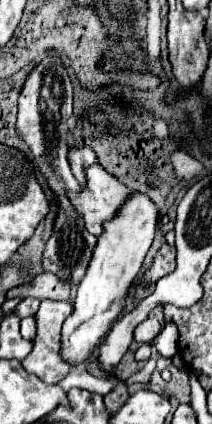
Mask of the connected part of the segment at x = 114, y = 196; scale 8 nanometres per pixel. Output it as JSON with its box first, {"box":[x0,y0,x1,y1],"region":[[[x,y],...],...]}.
{"box":[70,164,132,236],"region":[[[94,164],[86,170],[88,188],[80,194],[70,194],[72,206],[84,216],[88,232],[100,236],[104,232],[104,222],[108,222],[132,196],[132,188],[122,184],[110,172],[106,172],[100,164]]]}

